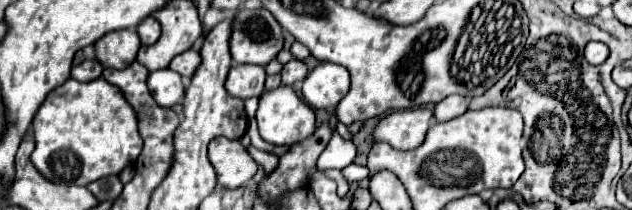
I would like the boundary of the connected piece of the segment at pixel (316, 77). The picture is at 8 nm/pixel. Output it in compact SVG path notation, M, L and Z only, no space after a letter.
M319 64L303 80L301 94L313 108L335 108L349 92L349 72L339 64Z

